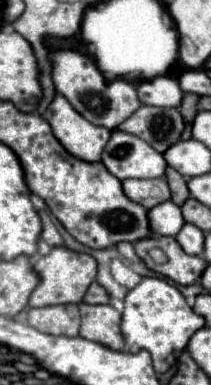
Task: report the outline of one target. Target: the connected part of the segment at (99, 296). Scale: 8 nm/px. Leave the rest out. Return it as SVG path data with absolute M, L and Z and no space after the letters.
M92 283L90 287L88 287L88 291L86 291L86 295L84 295L84 303L108 303L108 293L106 293L106 289L104 287L100 287L98 283Z

